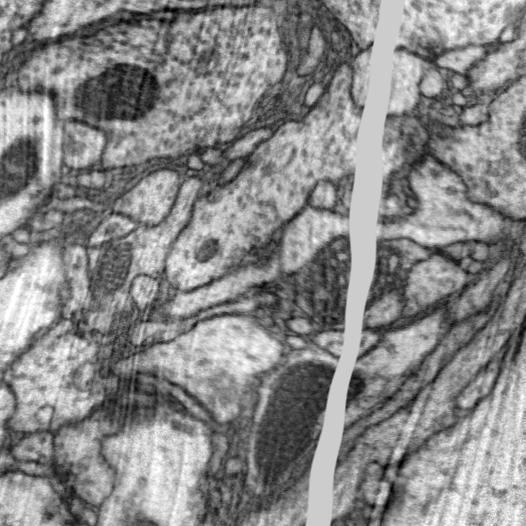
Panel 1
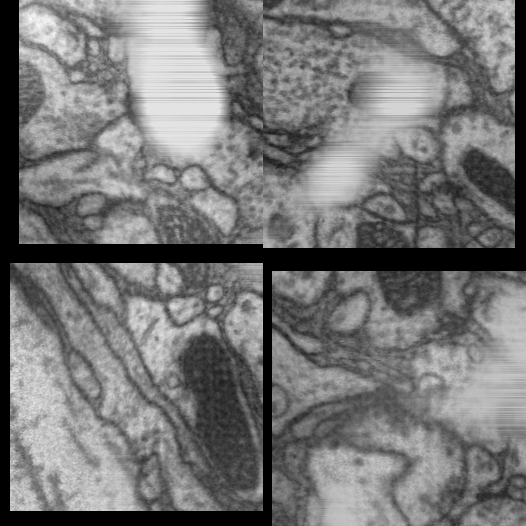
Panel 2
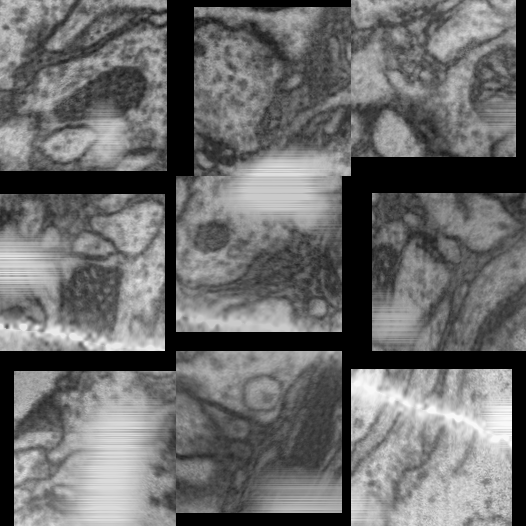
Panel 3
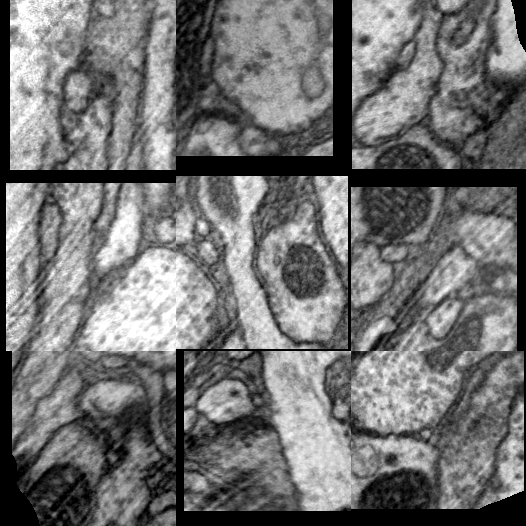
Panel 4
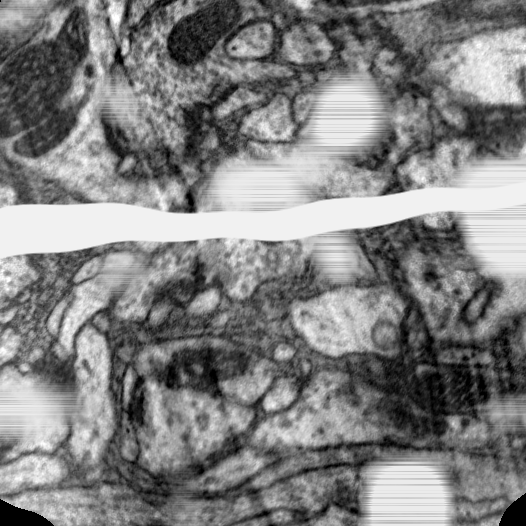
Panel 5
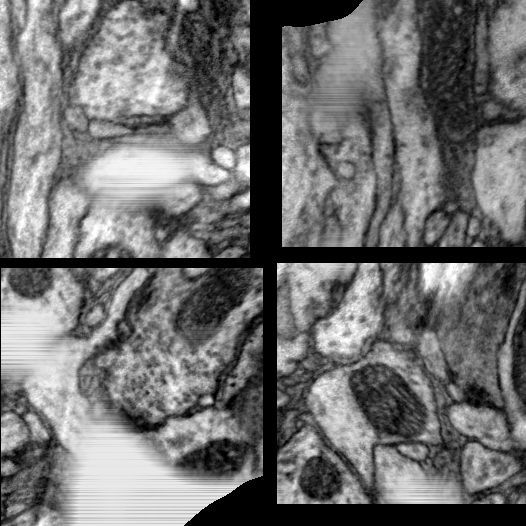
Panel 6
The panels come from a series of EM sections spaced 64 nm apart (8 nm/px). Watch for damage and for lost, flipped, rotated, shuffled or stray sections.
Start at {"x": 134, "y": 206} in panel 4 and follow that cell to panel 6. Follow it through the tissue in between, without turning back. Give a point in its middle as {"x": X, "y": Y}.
{"x": 76, "y": 16}

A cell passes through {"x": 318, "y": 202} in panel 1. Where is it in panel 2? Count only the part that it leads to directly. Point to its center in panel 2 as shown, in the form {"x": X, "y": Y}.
{"x": 192, "y": 179}

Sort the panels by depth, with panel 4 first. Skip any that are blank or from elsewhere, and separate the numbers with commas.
4, 6, 5, 3, 2, 1

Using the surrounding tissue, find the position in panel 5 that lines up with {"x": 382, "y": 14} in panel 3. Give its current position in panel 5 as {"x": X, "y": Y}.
{"x": 17, "y": 286}

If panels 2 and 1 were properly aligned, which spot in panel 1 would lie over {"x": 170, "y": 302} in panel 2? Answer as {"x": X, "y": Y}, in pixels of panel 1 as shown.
{"x": 375, "y": 338}

